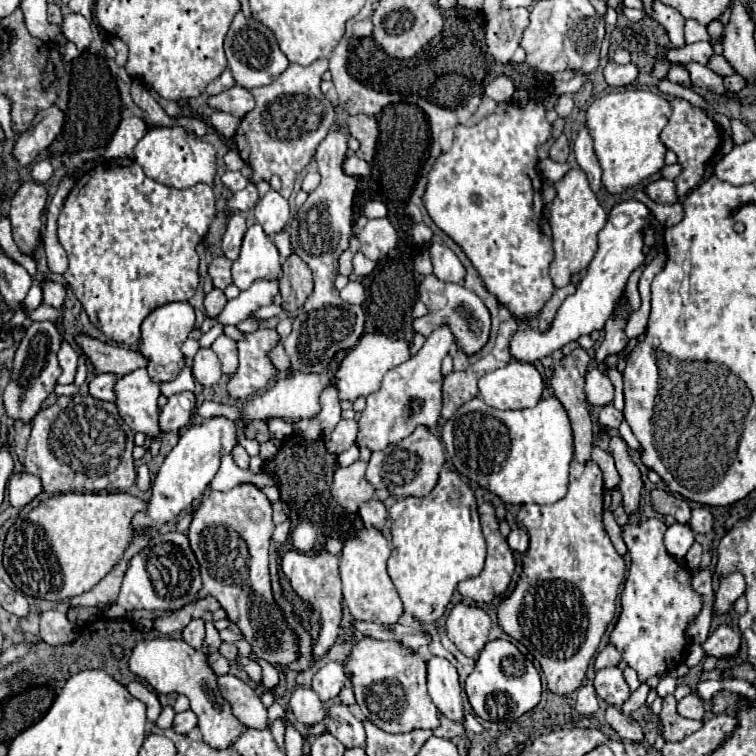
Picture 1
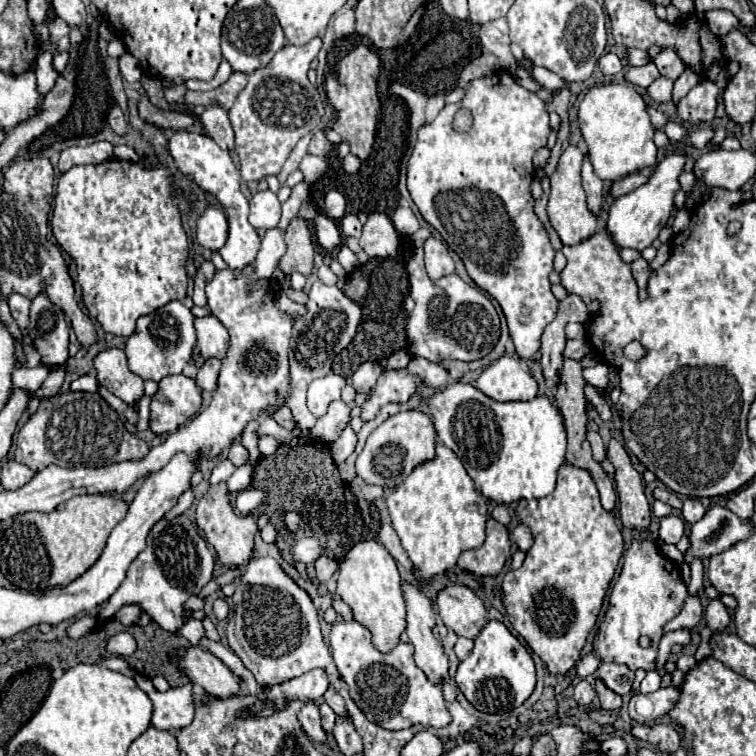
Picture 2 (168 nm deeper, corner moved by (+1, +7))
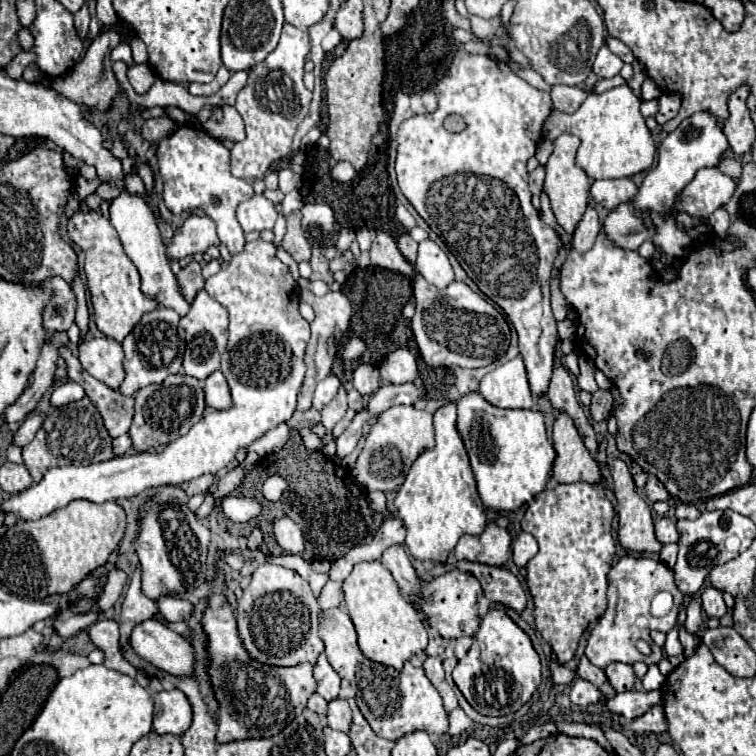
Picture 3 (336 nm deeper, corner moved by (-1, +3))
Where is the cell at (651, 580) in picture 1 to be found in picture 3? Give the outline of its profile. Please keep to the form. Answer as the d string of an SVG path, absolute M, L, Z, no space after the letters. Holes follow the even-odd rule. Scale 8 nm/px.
M625 555L609 569L607 583L609 583L607 611L601 615L601 619L597 621L597 625L589 633L585 655L599 669L605 669L609 663L615 663L615 661L621 661L621 663L627 663L627 665L633 665L637 661L643 661L647 665L659 663L661 657L663 657L663 651L651 641L649 631L651 629L669 631L677 621L677 609L683 601L683 595L681 595L681 591L677 591L677 587L673 587L673 571L665 563L655 561L651 557ZM659 591L669 591L675 599L675 607L665 617L655 619L649 613L649 605L651 605L651 599L655 597L655 593L659 593ZM639 639L649 643L651 655L641 655L641 651L637 651L637 641Z

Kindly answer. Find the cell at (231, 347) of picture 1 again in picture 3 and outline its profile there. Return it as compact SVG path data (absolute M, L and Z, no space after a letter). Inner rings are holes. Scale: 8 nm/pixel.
M201 289L201 291L197 291L189 313L185 317L181 317L179 325L185 331L185 343L187 343L185 355L183 355L185 375L197 377L197 379L207 379L213 371L219 369L219 357L227 345L227 325L229 325L227 309L221 303L217 303L213 297L209 297L205 289Z

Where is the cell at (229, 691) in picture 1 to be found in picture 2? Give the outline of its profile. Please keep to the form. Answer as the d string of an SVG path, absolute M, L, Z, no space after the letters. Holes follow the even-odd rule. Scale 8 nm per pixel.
M189 647L187 651L181 651L179 665L187 669L187 677L193 683L201 685L213 697L229 699L241 693L239 679L233 675L233 671L209 651Z

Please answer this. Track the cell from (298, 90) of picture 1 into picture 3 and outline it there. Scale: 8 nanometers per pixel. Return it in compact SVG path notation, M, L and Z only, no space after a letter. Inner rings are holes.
M289 23L283 25L279 45L267 55L265 61L249 69L247 85L239 91L235 109L241 113L247 129L247 137L241 143L235 143L231 149L231 171L233 175L255 181L261 179L269 165L291 155L293 135L299 121L309 113L311 91L303 85L303 63L309 53L309 35L301 27Z

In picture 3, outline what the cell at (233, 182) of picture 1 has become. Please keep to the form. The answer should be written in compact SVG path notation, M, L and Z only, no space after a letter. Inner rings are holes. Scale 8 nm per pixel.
M179 127L175 133L159 141L157 161L163 179L165 207L175 215L179 215L181 211L203 209L215 221L219 241L229 249L229 253L233 255L241 251L241 247L245 245L245 233L235 219L235 209L241 201L253 195L253 187L245 179L237 179L231 175L229 149L221 141L207 135L207 131L203 129Z

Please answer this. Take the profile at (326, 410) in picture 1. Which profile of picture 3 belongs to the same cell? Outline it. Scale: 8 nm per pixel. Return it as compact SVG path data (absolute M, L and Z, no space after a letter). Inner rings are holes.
M331 373L329 377L325 377L319 385L317 385L317 389L315 389L315 395L313 395L313 407L315 409L323 409L335 395L337 395L337 389L339 389L339 385L341 385L341 381Z

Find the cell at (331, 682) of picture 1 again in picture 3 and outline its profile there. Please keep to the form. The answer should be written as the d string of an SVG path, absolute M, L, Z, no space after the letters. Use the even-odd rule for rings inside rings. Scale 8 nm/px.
M215 569L211 581L205 581L191 593L173 593L173 597L185 599L193 605L203 597L207 599L201 625L207 635L207 675L219 703L217 743L267 739L279 735L291 723L291 719L295 715L301 715L301 711L307 707L309 695L315 693L313 665L299 663L295 667L275 667L253 659L237 633L237 615L225 591L225 573L221 569Z

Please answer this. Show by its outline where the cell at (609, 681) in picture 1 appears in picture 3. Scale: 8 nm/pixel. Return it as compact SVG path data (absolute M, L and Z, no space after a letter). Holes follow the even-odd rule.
M611 663L611 665L607 665L605 673L607 673L607 679L609 679L609 683L613 685L615 691L621 693L621 691L627 691L627 689L633 689L635 673L633 673L633 667L631 665Z

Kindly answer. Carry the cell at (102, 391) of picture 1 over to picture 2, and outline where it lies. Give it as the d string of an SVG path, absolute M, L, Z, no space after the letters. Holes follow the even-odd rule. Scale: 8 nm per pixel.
M81 375L79 379L75 379L71 383L71 391L89 391L89 393L97 393L99 389L99 381L95 375Z

